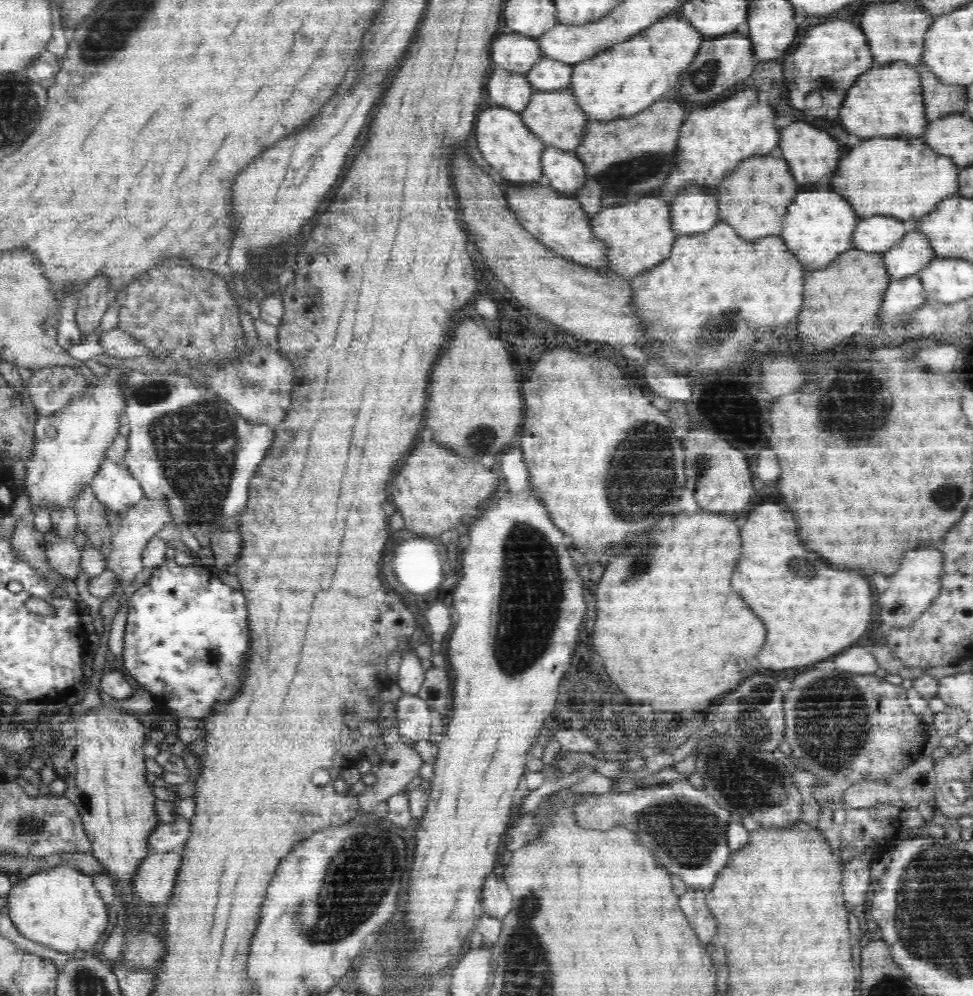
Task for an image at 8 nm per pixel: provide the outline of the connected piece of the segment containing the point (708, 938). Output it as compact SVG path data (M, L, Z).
M689 888L686 894L679 898L679 905L690 923L690 926L696 930L698 938L702 944L708 944L714 940L718 934L718 925L715 924L714 915L710 912L706 895L709 889Z

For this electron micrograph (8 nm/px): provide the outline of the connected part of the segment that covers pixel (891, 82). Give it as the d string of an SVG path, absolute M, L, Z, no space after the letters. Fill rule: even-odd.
M902 61L878 66L862 74L848 90L839 114L844 130L860 138L916 138L926 132L930 123L926 122L926 113L922 106L920 76L912 65Z

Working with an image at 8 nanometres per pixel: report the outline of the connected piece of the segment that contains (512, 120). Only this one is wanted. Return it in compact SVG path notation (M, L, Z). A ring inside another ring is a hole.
M504 106L489 107L479 112L474 126L479 151L493 171L498 172L503 179L534 184L542 178L543 169L539 159L542 158L542 150L548 146L526 128L520 113Z

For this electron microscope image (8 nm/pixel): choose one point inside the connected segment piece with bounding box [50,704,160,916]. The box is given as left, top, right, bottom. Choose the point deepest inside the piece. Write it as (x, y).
(102, 763)

